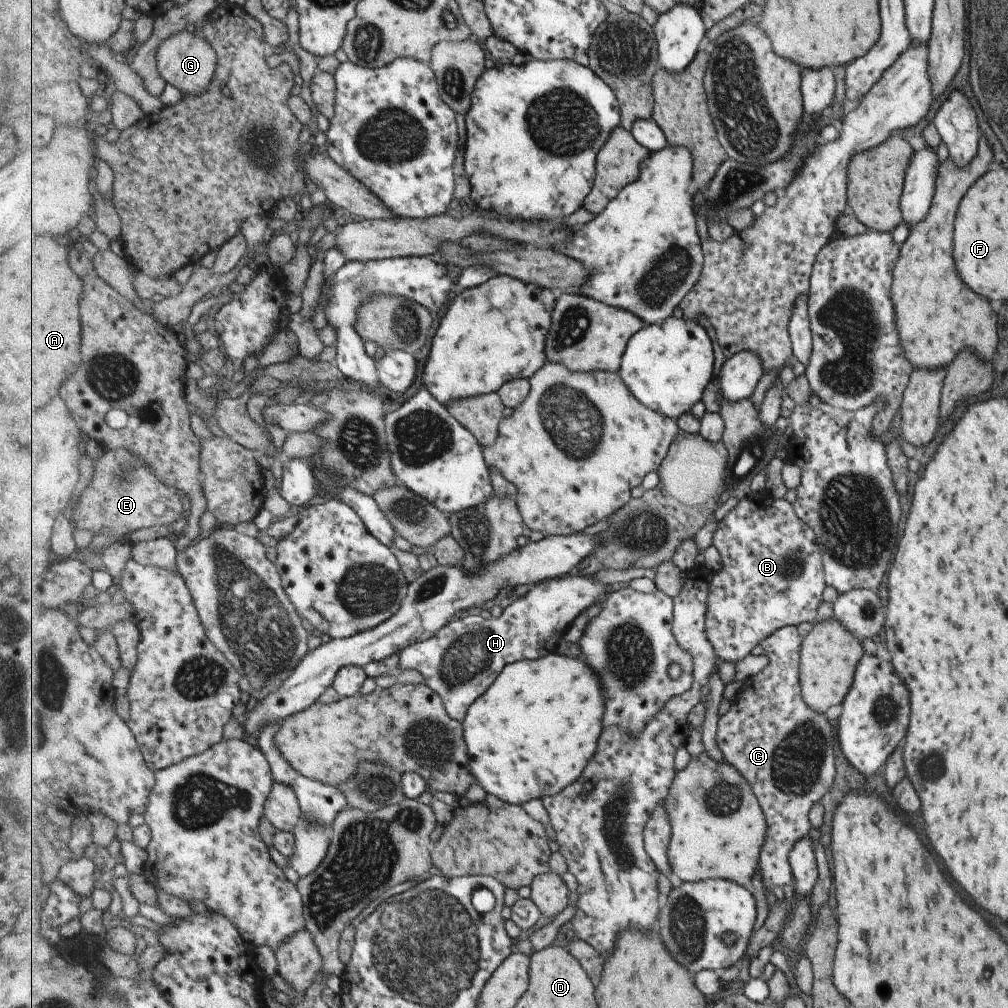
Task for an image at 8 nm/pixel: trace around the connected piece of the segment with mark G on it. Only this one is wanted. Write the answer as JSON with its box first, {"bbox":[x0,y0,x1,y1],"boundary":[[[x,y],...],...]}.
{"bbox":[157,29,218,97],"boundary":[[[183,29],[160,44],[157,60],[165,82],[180,88],[186,97],[202,93],[212,83],[216,75],[218,54],[216,48],[205,37]]]}

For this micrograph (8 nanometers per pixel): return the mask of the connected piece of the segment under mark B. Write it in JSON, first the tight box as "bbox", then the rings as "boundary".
{"bbox":[706,493,825,663],"boundary":[[[768,493],[747,496],[719,521],[717,530],[711,535],[713,546],[723,562],[722,570],[715,574],[710,586],[710,599],[706,631],[722,661],[735,663],[753,652],[753,648],[771,636],[776,630],[801,622],[814,623],[817,604],[825,588],[822,564],[822,546],[816,542],[812,528],[793,514],[789,500],[774,498]]]}

